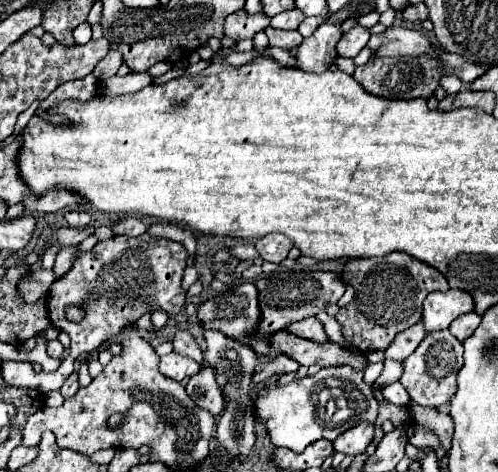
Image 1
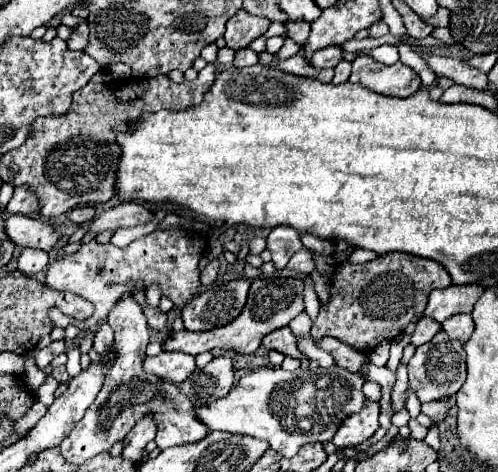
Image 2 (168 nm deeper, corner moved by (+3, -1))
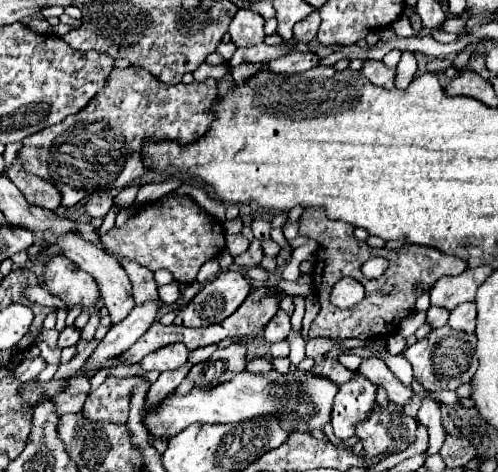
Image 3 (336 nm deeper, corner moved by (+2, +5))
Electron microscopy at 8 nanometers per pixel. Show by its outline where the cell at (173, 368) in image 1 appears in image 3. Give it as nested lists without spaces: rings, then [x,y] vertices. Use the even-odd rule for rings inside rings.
[[[173,343],[173,345],[167,345],[165,349],[157,349],[149,355],[145,355],[141,359],[141,367],[145,371],[151,371],[151,369],[173,371],[173,369],[179,369],[181,365],[185,365],[187,357],[189,357],[189,349],[183,343]]]

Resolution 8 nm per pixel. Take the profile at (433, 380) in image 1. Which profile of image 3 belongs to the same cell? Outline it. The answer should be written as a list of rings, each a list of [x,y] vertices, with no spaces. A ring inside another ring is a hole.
[[[449,325],[431,329],[431,333],[411,345],[405,353],[407,361],[413,365],[415,379],[427,389],[427,391],[441,391],[441,389],[457,389],[459,383],[467,383],[473,373],[477,371],[477,357],[475,357],[475,335],[453,331]]]

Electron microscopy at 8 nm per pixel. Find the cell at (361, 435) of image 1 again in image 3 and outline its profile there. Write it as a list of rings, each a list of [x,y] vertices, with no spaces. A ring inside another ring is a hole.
[[[359,373],[353,381],[339,385],[331,413],[333,433],[339,439],[349,439],[351,435],[355,435],[357,421],[365,421],[365,417],[373,413],[375,391],[377,387]]]

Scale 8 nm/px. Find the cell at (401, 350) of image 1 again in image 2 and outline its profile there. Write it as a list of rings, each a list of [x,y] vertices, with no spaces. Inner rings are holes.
[[[422,317],[422,319],[418,321],[414,333],[412,333],[410,343],[416,345],[416,347],[420,347],[422,343],[428,343],[428,341],[430,341],[430,339],[440,331],[440,329],[442,329],[440,323],[436,323],[436,321],[430,319],[430,317]]]

